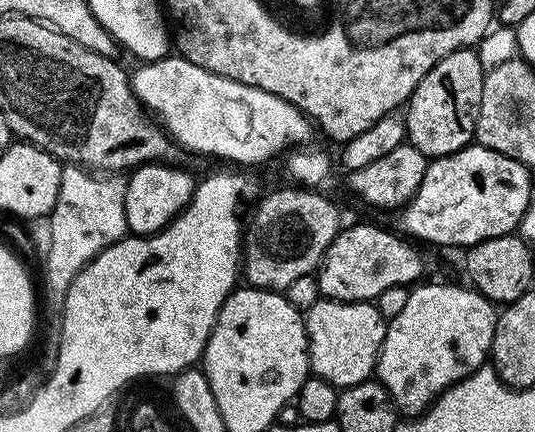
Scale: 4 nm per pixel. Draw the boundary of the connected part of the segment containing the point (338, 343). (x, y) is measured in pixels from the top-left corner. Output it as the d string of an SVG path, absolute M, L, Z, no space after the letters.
M323 300L305 311L304 321L313 377L323 378L334 386L345 388L367 381L375 373L378 353L386 335L387 319L383 318L373 301Z

